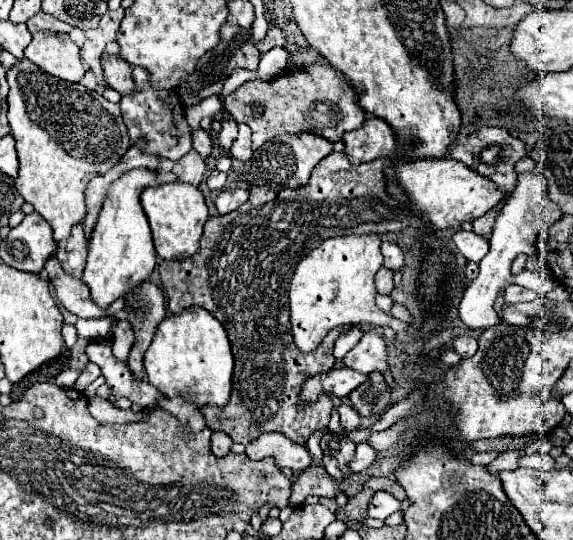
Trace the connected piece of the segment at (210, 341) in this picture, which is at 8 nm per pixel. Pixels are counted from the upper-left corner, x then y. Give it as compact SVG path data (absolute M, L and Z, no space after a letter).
M190 306L180 314L170 314L160 322L144 356L148 382L164 396L184 396L196 406L224 406L232 390L234 358L222 324L202 306Z

